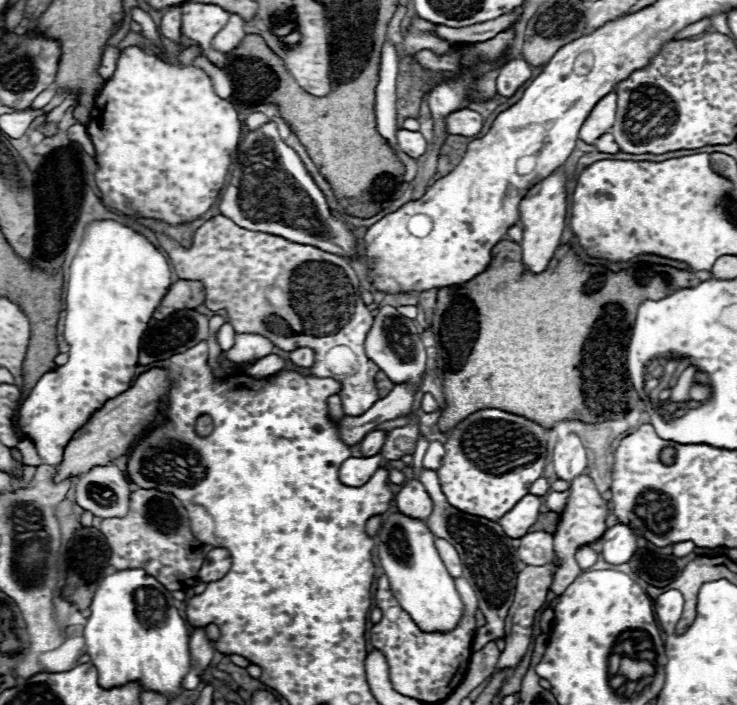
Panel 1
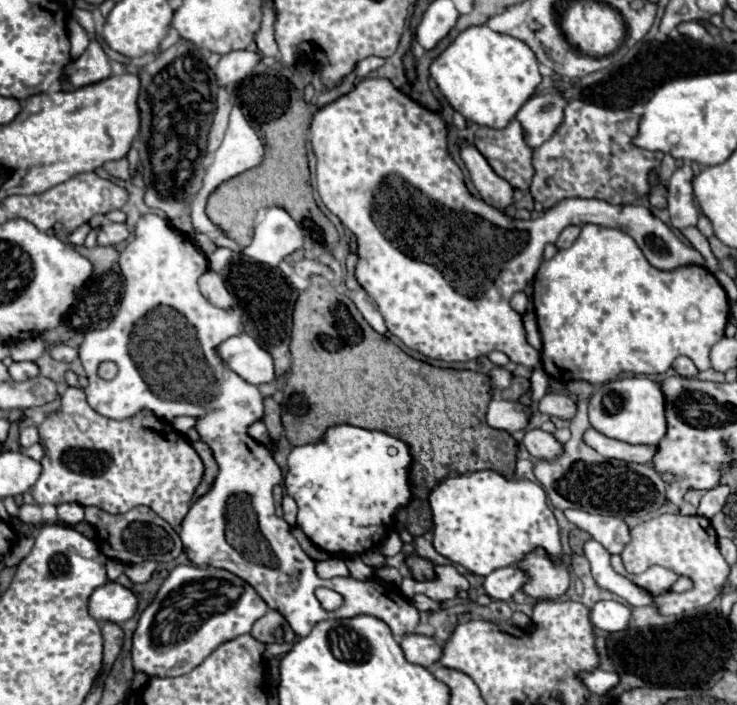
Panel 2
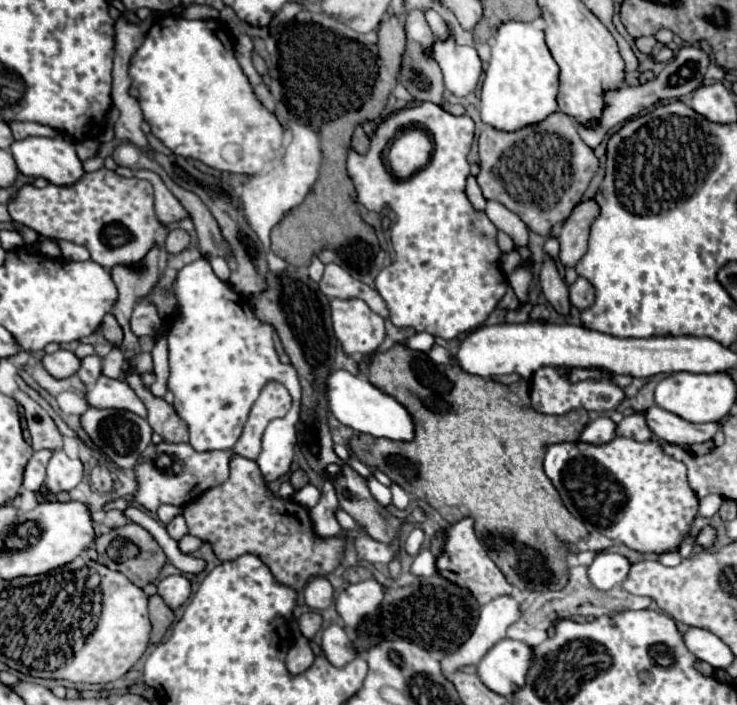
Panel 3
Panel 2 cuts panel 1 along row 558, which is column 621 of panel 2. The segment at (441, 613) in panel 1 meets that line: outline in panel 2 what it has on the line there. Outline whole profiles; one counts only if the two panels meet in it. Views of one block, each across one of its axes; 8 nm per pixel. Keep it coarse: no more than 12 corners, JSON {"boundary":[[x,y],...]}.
{"boundary":[[648,378],[596,388],[588,420],[600,434],[656,446],[664,394]]}

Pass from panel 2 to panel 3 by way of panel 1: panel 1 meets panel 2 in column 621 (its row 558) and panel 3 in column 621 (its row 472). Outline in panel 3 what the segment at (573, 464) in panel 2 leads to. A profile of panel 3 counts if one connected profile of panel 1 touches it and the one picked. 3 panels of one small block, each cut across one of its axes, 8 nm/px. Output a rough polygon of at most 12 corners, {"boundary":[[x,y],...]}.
{"boundary":[[642,414],[624,416],[616,434],[646,442],[652,438]]}

